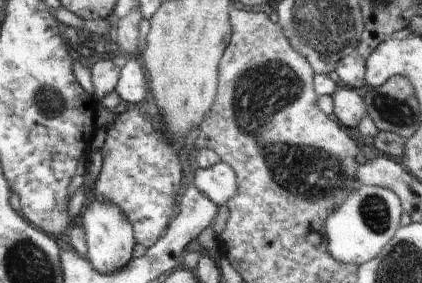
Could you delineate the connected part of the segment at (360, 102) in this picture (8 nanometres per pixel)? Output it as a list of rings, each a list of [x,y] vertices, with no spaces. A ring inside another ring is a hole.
[[[341,88],[332,94],[334,99],[334,115],[343,126],[358,127],[367,115],[363,96],[357,90]]]

